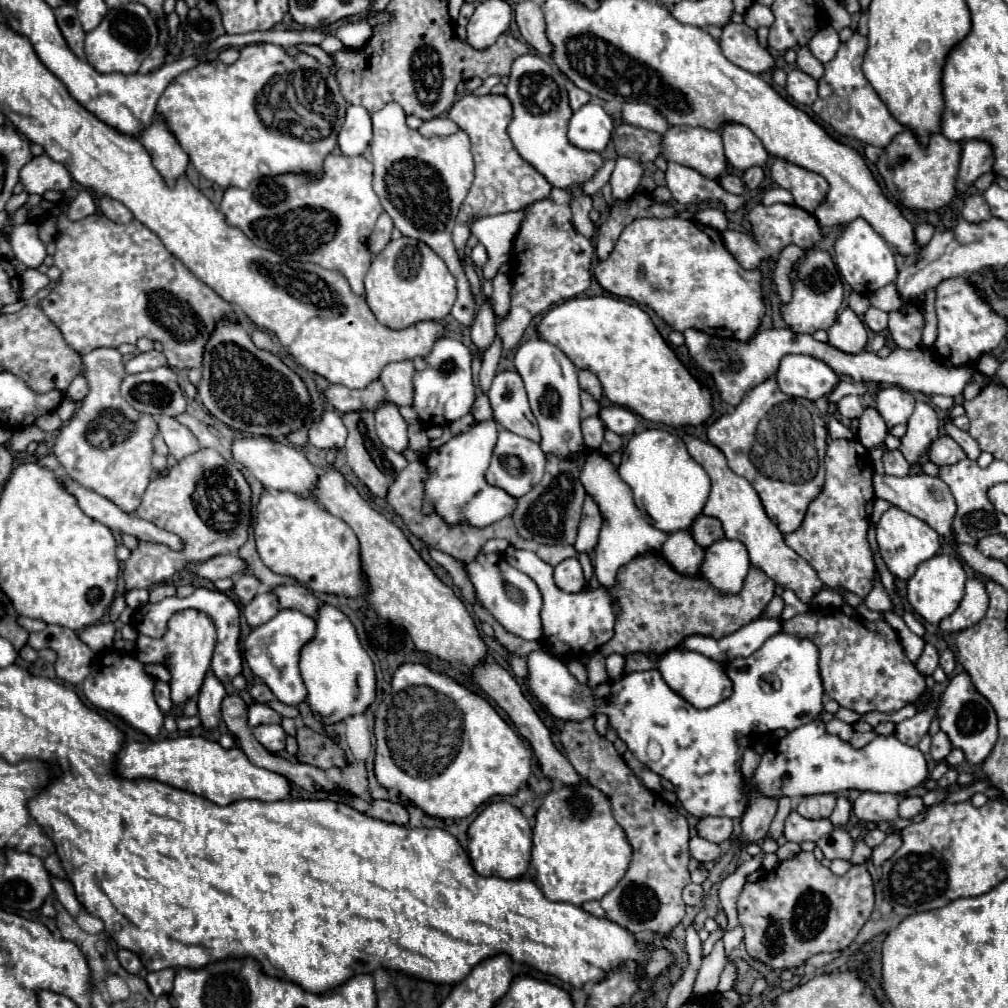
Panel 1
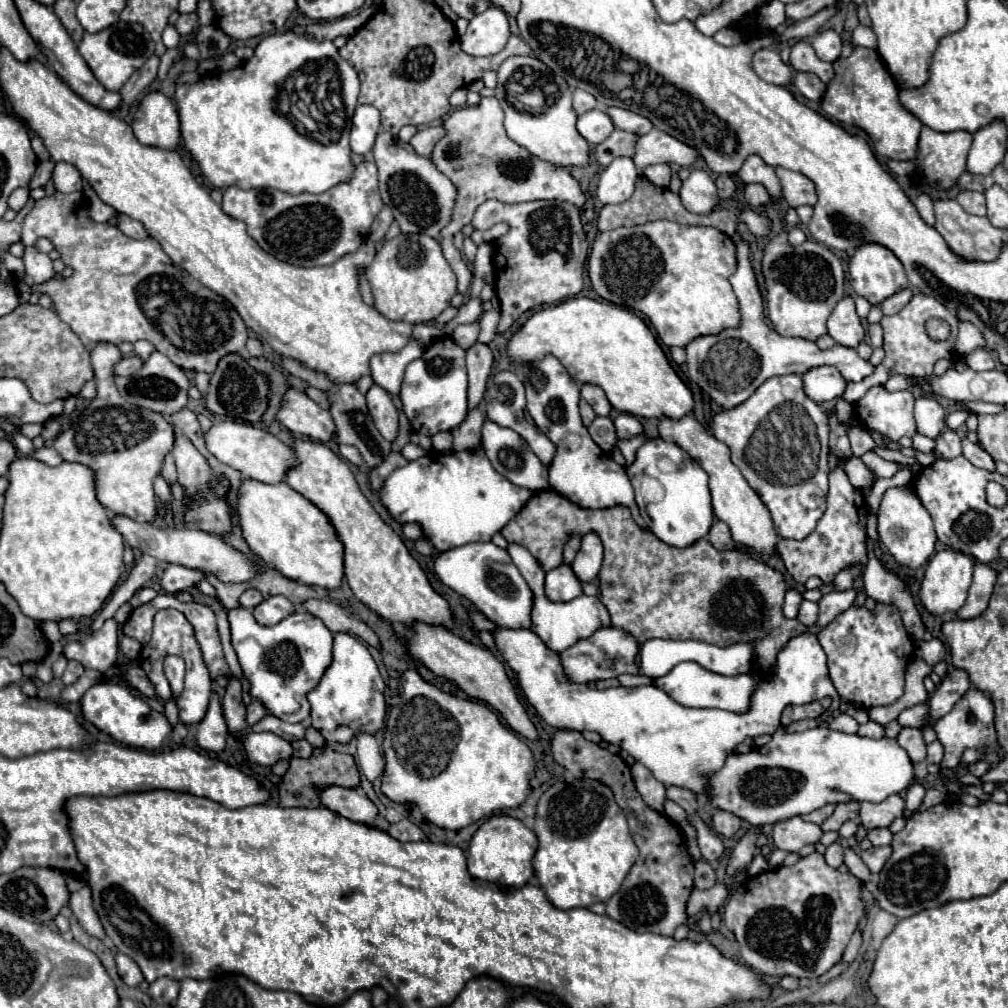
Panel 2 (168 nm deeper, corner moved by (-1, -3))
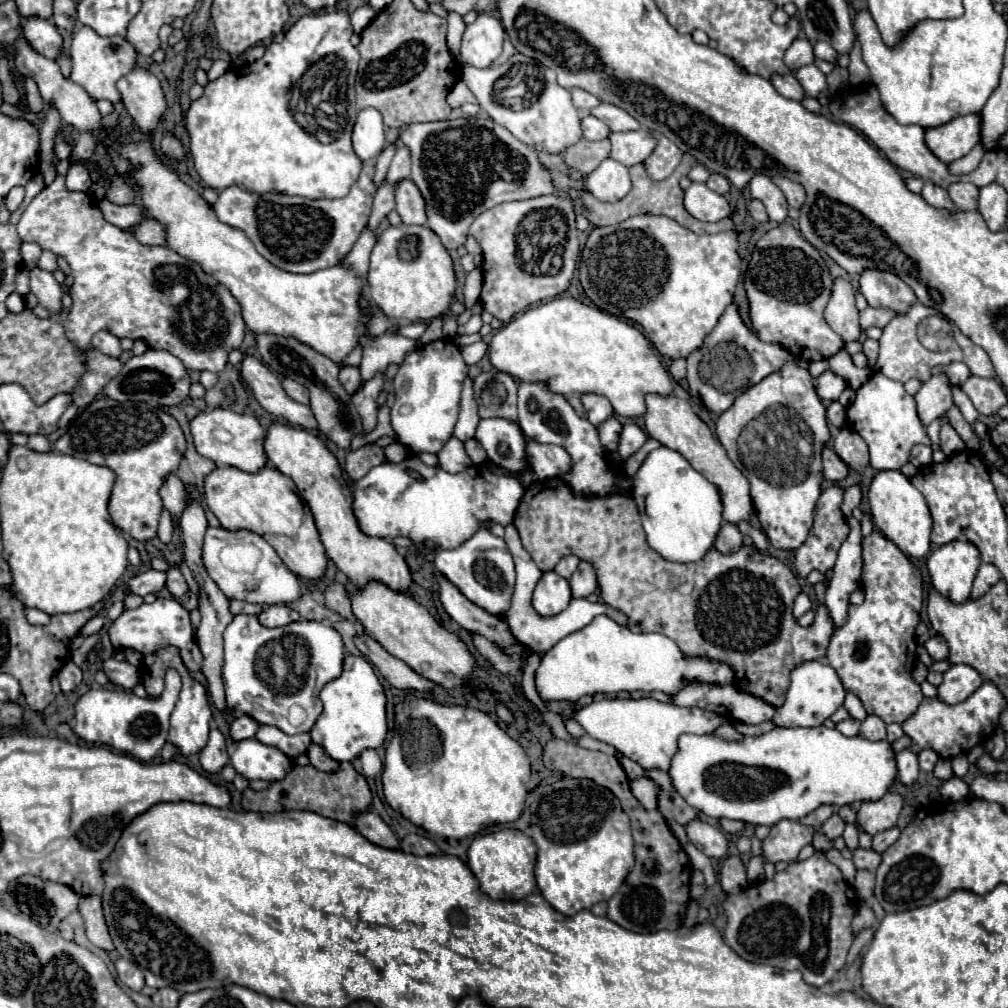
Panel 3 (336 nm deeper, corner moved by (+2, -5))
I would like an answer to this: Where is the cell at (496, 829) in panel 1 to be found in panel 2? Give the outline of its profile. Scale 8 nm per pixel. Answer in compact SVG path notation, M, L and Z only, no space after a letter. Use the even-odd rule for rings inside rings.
M495 814L487 822L479 826L475 832L471 844L469 844L469 854L467 854L467 864L471 876L477 880L485 880L497 886L513 886L521 888L525 886L531 876L533 876L533 856L537 850L537 836L533 830L529 830L521 820Z

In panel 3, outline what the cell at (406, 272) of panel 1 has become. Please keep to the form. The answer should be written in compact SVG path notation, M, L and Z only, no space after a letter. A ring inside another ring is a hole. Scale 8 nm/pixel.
M390 226L378 238L368 272L370 300L392 320L430 322L450 308L456 276L452 258L428 226Z

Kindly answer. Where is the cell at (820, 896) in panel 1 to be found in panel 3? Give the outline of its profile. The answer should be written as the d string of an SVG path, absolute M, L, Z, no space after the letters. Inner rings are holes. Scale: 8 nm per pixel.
M814 852L808 860L792 862L784 872L776 872L774 878L760 884L750 884L738 894L732 894L724 902L726 912L726 944L744 960L756 964L768 964L782 970L798 970L806 984L822 988L832 976L844 968L848 948L852 944L850 922L856 912L856 890L842 878L838 866L830 864L824 852Z

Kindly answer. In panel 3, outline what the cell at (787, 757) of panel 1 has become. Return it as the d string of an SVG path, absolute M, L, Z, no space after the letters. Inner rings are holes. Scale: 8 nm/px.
M816 726L816 728L772 728L770 732L762 734L762 736L744 736L744 740L740 742L726 742L714 734L704 734L704 736L696 736L696 734L682 734L680 736L680 742L678 742L678 752L676 756L672 758L672 766L670 766L670 778L674 782L674 788L678 794L682 794L682 798L692 806L692 808L698 808L702 814L706 816L712 816L712 818L730 818L730 820L744 820L746 824L752 824L752 826L774 826L776 822L788 818L788 820L800 820L804 818L806 814L810 814L812 810L820 808L822 804L830 804L830 806L846 806L846 804L852 804L852 802L874 802L874 800L880 800L894 784L896 780L896 774L898 774L898 768L896 768L896 760L894 760L894 750L892 746L882 740L882 742L872 742L872 740L866 740L866 738L860 738L860 736L854 736L854 738L848 738L844 734L840 734L836 728L826 728L826 726Z

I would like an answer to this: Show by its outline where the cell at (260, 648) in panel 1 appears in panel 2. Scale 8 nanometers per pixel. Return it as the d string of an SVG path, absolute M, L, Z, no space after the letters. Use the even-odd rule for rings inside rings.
M229 610L231 644L237 652L243 676L249 680L249 694L259 700L269 714L285 722L303 722L309 716L307 694L319 684L331 664L333 634L309 612L297 612L275 626L259 624L251 610Z

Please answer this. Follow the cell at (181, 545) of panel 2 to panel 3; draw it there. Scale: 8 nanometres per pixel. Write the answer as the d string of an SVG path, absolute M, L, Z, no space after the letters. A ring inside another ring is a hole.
M208 528L202 546L202 564L208 576L230 600L236 598L260 604L286 604L302 594L298 578L282 564L274 548L264 538L248 530L230 532L224 528Z

